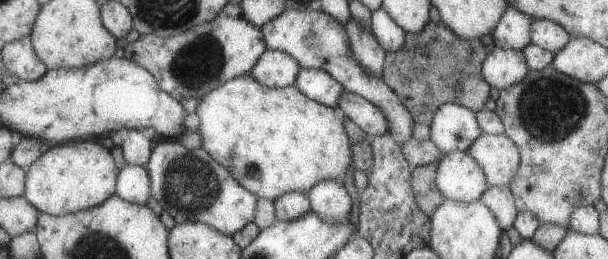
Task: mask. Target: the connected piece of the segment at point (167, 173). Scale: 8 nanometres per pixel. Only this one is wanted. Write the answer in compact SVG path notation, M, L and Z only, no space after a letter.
M162 140L154 146L147 164L153 196L164 211L170 212L177 224L206 223L217 231L234 236L255 222L259 198L238 182L204 147L191 149L180 141Z

